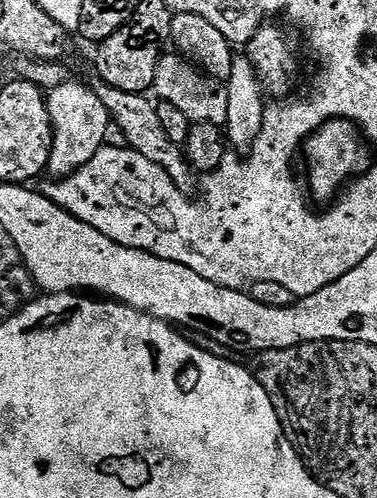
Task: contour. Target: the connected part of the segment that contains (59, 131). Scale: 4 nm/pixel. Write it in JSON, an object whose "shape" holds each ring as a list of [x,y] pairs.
{"shape":[[[70,80],[67,83],[61,83],[59,88],[50,91],[46,95],[46,100],[49,116],[51,117],[51,127],[53,128],[53,148],[49,156],[47,170],[50,173],[55,173],[52,174],[55,176],[66,176],[87,164],[89,160],[93,160],[95,153],[108,141],[107,129],[111,130],[113,123],[105,105],[101,104],[101,100],[83,82],[79,83],[76,80]]]}

